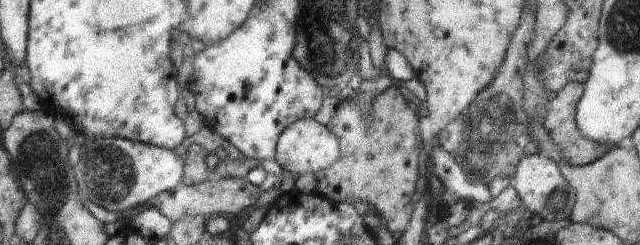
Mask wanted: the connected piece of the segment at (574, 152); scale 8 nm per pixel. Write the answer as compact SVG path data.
M570 82L558 93L551 96L546 116L542 124L550 131L550 137L562 152L562 159L570 166L589 165L593 161L601 158L609 149L614 148L611 145L605 145L588 139L578 129L577 125L577 106L585 92L584 84L580 82Z

